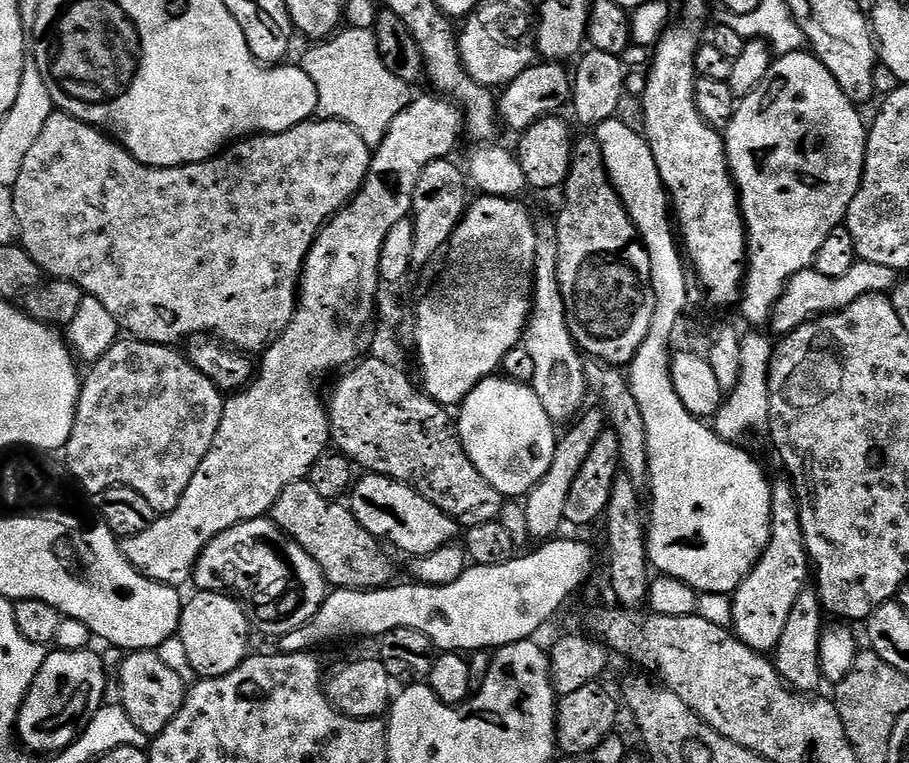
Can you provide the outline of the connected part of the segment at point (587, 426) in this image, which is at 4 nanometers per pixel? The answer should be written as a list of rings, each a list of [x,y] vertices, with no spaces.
[[[585,411],[568,428],[569,432],[565,436],[563,433],[557,439],[554,462],[550,462],[550,470],[546,470],[546,474],[532,487],[532,491],[523,501],[528,535],[533,541],[547,542],[559,537],[561,535],[560,527],[565,527],[566,501],[570,499],[570,489],[574,486],[574,478],[578,478],[578,470],[582,470],[582,466],[586,463],[586,457],[590,455],[590,450],[594,447],[594,442],[598,442],[598,438],[606,430],[604,412],[595,411]]]

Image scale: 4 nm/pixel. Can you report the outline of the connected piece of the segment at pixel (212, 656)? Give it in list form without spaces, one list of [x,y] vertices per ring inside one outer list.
[[[197,591],[192,601],[185,603],[180,609],[179,637],[182,646],[186,646],[186,655],[190,658],[190,666],[194,666],[197,677],[209,680],[215,676],[230,674],[244,660],[248,659],[248,628],[250,632],[250,617],[245,605],[235,595],[223,592]]]

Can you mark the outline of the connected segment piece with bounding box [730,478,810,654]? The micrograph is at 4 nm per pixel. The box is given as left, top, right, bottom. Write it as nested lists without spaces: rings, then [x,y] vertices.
[[[783,479],[771,481],[772,533],[770,542],[763,555],[760,556],[760,561],[752,568],[750,575],[737,586],[731,597],[733,606],[731,631],[743,644],[761,654],[768,654],[776,649],[778,640],[782,638],[782,632],[786,630],[786,622],[790,619],[790,610],[794,610],[794,602],[798,602],[798,594],[806,591],[810,584],[810,561],[800,521],[800,500],[796,497],[796,487],[791,479]]]

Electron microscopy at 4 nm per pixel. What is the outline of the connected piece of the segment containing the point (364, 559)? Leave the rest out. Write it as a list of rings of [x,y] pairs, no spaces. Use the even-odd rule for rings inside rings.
[[[307,479],[296,480],[274,502],[270,519],[290,539],[298,542],[314,562],[320,564],[324,579],[333,589],[387,588],[393,583],[392,564],[383,552],[381,541],[373,538],[354,518],[347,503],[327,500],[310,486]]]

